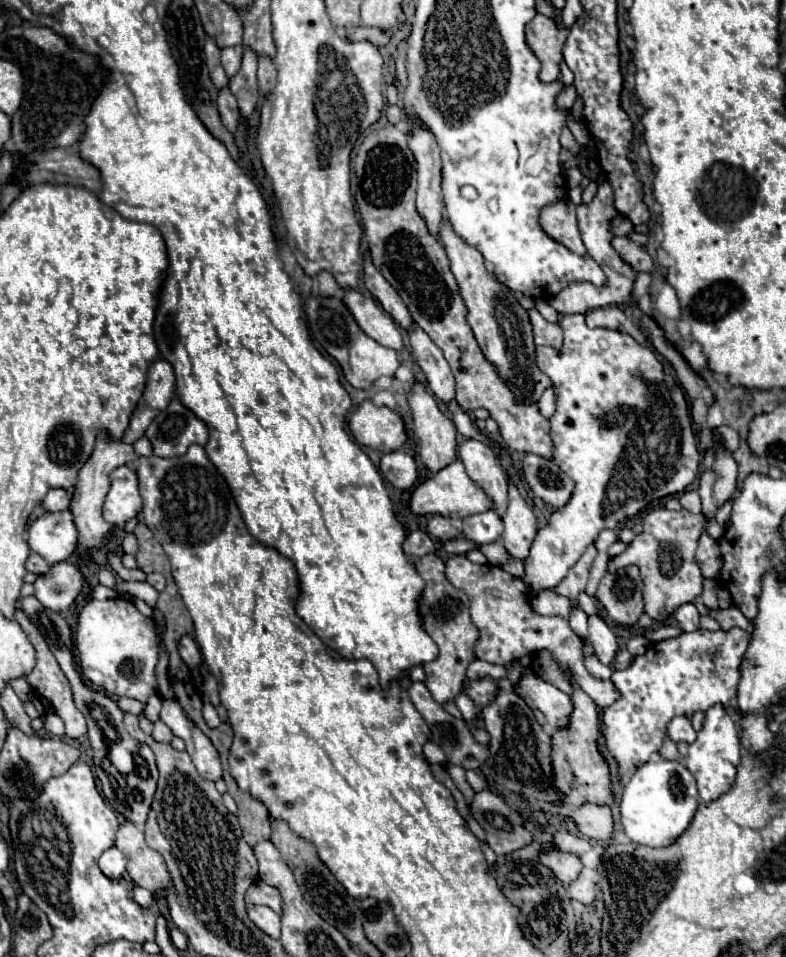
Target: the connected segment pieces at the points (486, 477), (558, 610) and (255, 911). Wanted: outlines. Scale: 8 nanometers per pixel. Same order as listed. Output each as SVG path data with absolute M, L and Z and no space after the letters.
M467 438L459 446L459 458L463 460L471 480L493 498L495 510L503 514L507 510L507 472L501 468L493 450L479 440Z
M541 590L541 592L535 592L535 594L533 594L531 606L533 606L535 612L539 612L539 614L543 614L543 616L561 616L561 618L569 620L569 610L575 608L577 604L571 602L571 600L565 598L565 596L555 594L555 592Z
M251 906L249 918L257 928L261 928L271 938L281 936L281 918L269 906Z

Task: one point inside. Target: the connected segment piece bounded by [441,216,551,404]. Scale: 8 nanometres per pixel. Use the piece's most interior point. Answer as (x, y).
(501, 325)

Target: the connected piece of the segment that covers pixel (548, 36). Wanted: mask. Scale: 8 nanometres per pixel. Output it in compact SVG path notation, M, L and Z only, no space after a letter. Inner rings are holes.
M537 14L525 28L527 46L541 62L541 80L551 82L559 78L559 62L563 60L563 30L557 28L555 20L543 14Z

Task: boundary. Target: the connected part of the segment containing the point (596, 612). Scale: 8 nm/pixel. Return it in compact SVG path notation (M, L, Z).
M581 592L581 594L577 596L577 604L579 604L579 608L581 608L587 616L601 616L601 608L599 608L599 604L595 602L593 596Z

